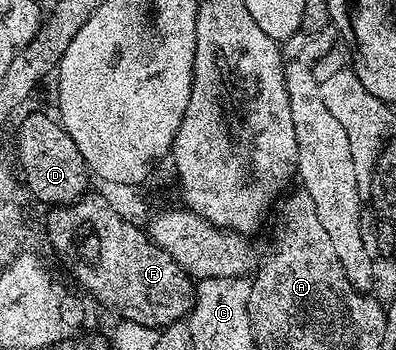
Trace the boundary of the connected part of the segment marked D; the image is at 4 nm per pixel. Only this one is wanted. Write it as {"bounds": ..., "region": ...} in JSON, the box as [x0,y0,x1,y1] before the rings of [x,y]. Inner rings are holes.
{"bounds":[16,115,89,205],"region":[[[48,115],[26,116],[20,123],[20,132],[16,135],[16,151],[20,154],[18,171],[22,176],[23,186],[38,202],[48,203],[47,205],[67,205],[75,203],[89,190],[88,163],[82,157],[82,153],[78,153],[74,137],[66,133],[59,118],[52,116],[51,119]]]}

